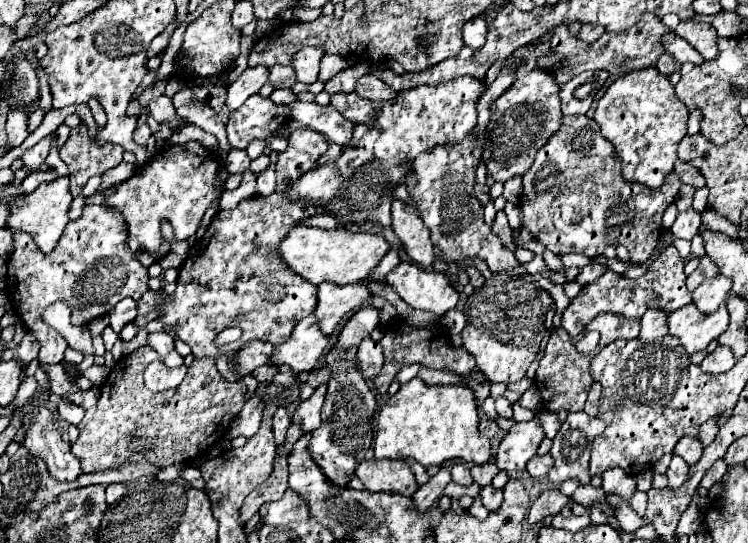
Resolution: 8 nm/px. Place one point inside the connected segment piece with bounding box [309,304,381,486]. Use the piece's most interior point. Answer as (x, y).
(338, 446)

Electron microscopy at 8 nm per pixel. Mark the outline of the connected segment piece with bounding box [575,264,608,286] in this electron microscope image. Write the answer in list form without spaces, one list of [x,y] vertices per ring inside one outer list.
[[[589,264],[582,268],[575,281],[581,286],[587,285],[603,274],[608,267],[602,264]]]

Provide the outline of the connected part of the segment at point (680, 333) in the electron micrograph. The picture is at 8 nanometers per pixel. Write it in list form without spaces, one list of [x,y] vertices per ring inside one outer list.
[[[687,304],[667,318],[667,328],[671,336],[677,336],[681,340],[681,346],[685,352],[695,354],[699,350],[705,350],[711,340],[715,340],[729,324],[729,312],[725,304],[719,306],[717,312],[705,316],[701,314],[695,304]]]

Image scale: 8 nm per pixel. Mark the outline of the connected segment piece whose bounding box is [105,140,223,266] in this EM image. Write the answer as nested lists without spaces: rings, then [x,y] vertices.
[[[191,140],[187,144],[159,150],[129,180],[121,182],[115,192],[107,194],[105,204],[115,206],[123,214],[129,230],[127,244],[143,266],[161,262],[161,258],[171,250],[171,244],[165,242],[159,234],[161,220],[171,222],[177,242],[187,240],[197,232],[205,210],[221,198],[223,186],[217,184],[219,170],[221,164],[215,152],[205,148],[201,142]]]

